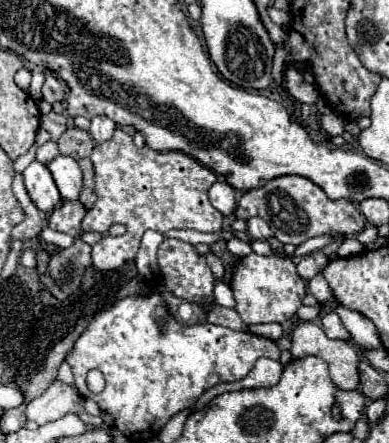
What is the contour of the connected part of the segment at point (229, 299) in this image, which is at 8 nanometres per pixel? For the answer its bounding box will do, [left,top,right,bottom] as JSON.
[213,281,235,307]

